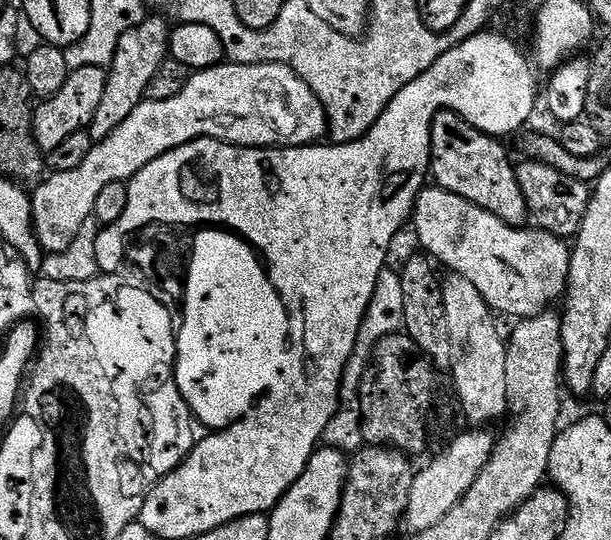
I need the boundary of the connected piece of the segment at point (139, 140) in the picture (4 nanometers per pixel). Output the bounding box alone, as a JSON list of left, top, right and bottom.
[31,62,329,253]

